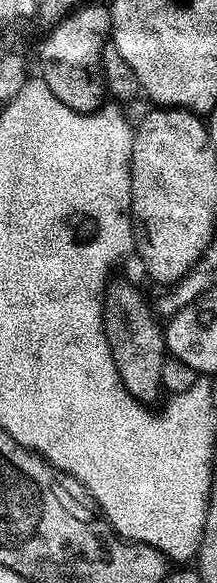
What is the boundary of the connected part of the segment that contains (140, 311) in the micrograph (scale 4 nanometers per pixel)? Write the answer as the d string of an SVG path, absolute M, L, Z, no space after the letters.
M110 280L103 298L103 320L107 343L123 387L137 401L151 403L161 389L161 364L165 362L165 330L151 301L129 281Z

